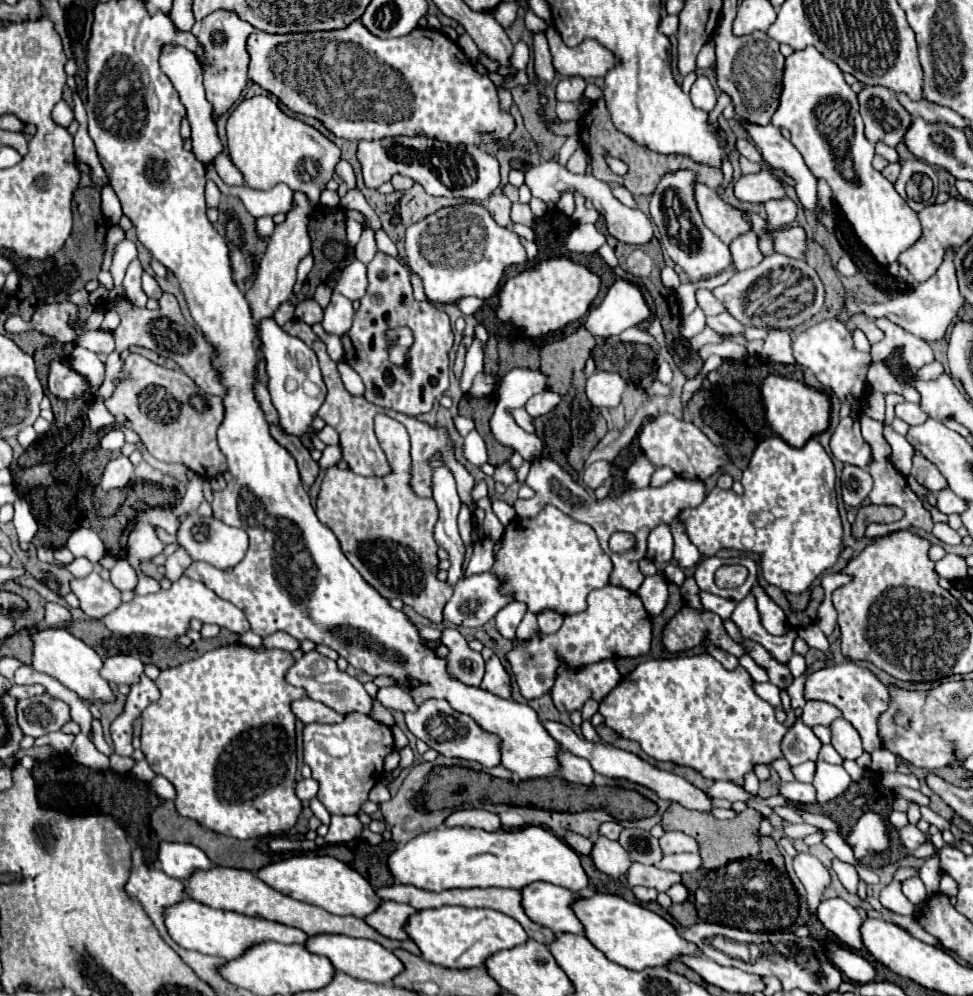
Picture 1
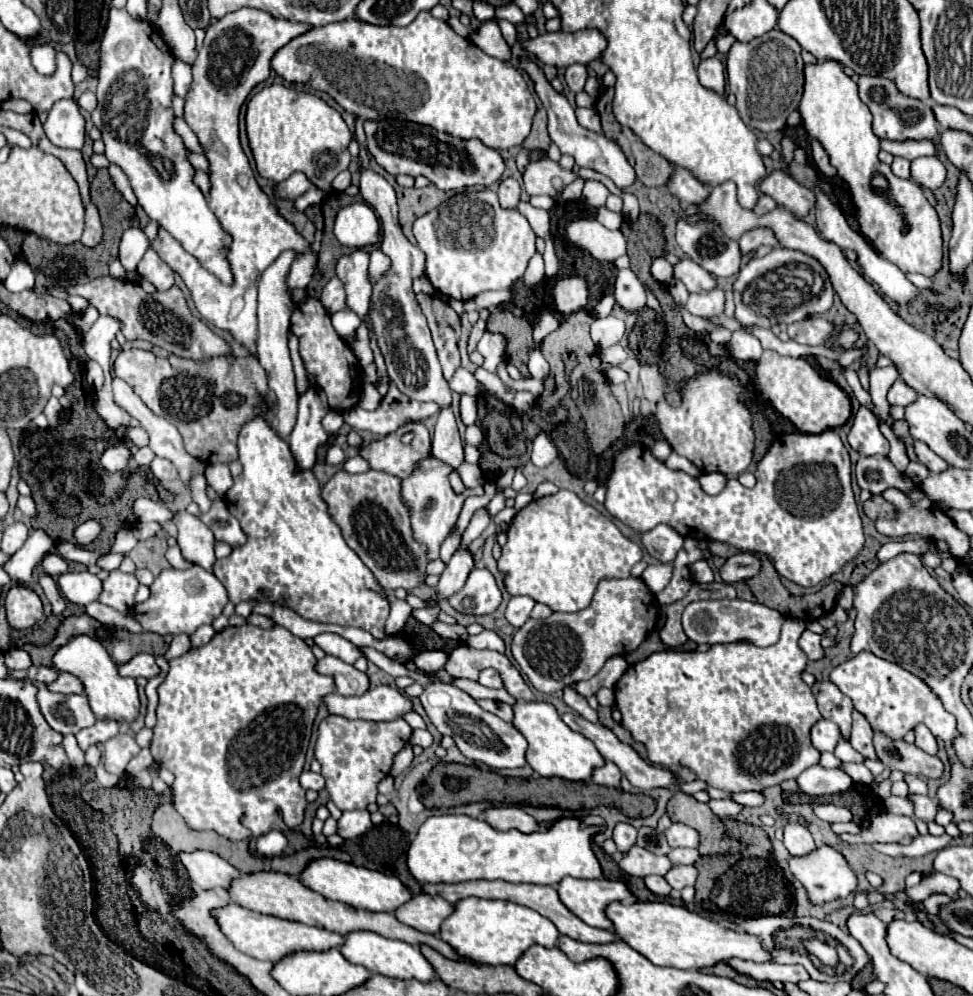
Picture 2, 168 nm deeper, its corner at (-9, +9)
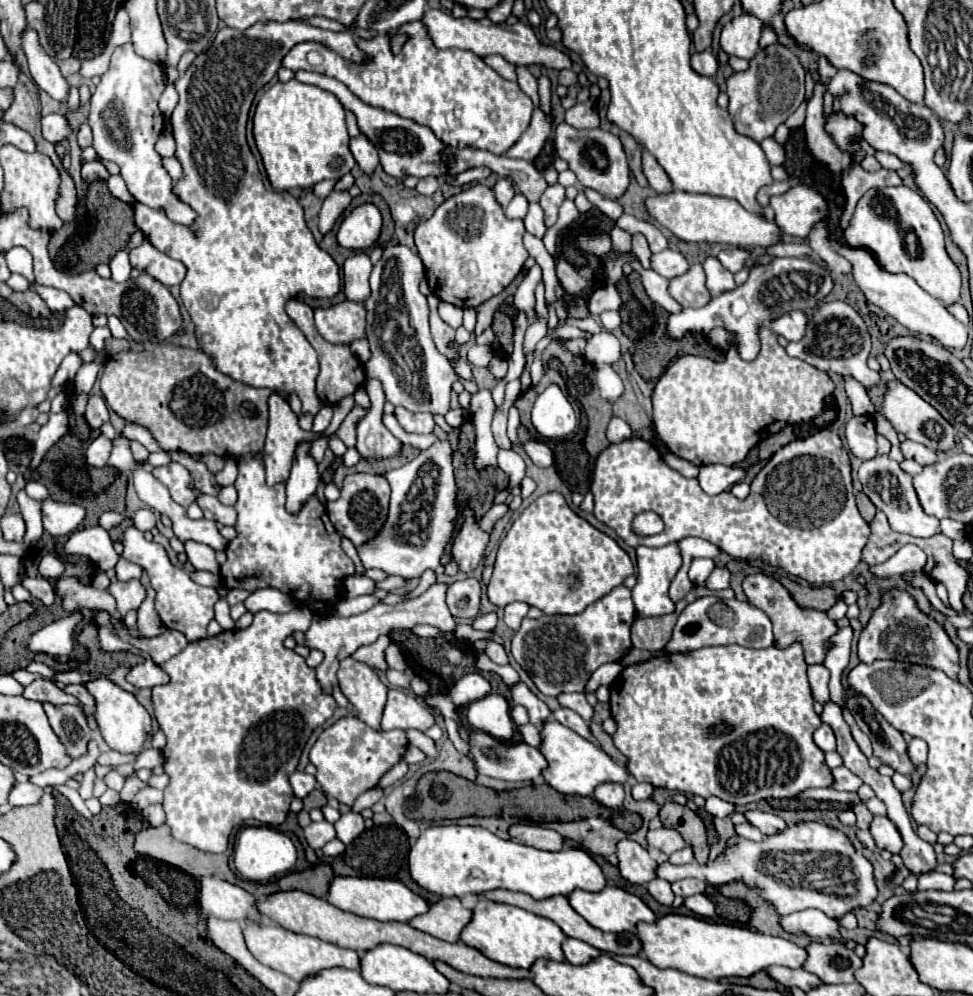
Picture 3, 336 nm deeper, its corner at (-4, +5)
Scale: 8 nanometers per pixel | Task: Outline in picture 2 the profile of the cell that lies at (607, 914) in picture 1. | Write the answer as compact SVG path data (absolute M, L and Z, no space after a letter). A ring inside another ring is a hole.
M611 903L607 907L607 917L615 925L615 933L635 951L645 955L651 963L661 967L677 967L677 969L705 969L713 967L721 961L729 959L745 959L765 963L771 961L773 955L761 945L761 939L743 931L735 931L729 927L721 927L719 923L701 917L697 913L687 911L685 907L677 907L671 903Z

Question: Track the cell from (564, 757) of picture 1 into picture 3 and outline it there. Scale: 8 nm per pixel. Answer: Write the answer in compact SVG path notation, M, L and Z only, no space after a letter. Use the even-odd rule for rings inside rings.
M600 783L594 791L594 799L606 807L620 809L624 801L624 789L620 783Z

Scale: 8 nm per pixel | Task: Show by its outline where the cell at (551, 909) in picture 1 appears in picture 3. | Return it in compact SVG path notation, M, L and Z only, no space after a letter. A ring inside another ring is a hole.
M606 885L600 893L590 893L590 891L582 891L582 889L574 889L570 895L568 895L568 903L572 905L572 909L582 917L586 919L592 927L600 929L600 931L610 931L610 933L622 933L622 931L634 931L636 929L636 923L638 921L654 921L654 913L648 909L648 905L620 889L620 887L612 887L612 885Z

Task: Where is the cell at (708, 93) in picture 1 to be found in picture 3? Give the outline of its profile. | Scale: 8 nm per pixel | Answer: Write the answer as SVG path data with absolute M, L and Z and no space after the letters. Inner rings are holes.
M706 49L704 53L694 53L694 55L692 55L692 69L694 69L698 75L714 77L716 71L718 71L718 61L716 61L714 53L712 53L710 49Z

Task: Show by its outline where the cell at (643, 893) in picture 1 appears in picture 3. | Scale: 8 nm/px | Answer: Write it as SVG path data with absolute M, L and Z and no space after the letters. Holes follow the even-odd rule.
M652 879L652 881L648 881L646 889L648 889L648 893L650 893L658 903L662 903L662 905L672 905L674 893L672 893L668 881L664 881L664 879Z

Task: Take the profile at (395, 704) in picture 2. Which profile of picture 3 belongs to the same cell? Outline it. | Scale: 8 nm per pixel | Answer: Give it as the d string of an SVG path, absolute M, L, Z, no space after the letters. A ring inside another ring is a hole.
M388 689L388 701L382 713L382 729L418 729L426 731L434 725L434 717L430 709L420 701L416 701L404 689Z

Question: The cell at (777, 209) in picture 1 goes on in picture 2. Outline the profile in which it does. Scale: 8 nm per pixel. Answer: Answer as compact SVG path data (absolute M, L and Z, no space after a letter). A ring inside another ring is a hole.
M753 229L749 233L745 233L741 239L739 239L739 247L741 247L741 253L743 257L749 255L749 253L755 253L761 245L771 245L775 247L779 241L775 239L775 235L771 233L771 229Z

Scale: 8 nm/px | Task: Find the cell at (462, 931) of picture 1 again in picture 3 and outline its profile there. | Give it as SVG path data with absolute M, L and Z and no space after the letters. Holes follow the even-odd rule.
M478 899L478 903L472 909L472 919L460 933L460 941L464 945L478 949L488 959L508 967L522 967L522 969L528 969L540 957L552 961L566 961L560 949L564 939L566 935L554 921L524 911L520 907L502 905L488 899Z

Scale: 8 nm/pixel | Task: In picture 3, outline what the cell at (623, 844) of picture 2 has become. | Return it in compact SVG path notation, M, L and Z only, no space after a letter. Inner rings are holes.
M620 839L616 845L618 855L618 869L624 879L636 885L644 885L650 879L654 879L654 867L656 861L652 855L636 841L632 839Z

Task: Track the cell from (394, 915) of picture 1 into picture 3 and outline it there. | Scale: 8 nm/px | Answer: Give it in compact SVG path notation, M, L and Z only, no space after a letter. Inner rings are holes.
M446 897L430 905L430 909L424 915L410 919L408 925L436 939L456 943L462 927L470 921L470 915L472 911L466 909L458 897Z

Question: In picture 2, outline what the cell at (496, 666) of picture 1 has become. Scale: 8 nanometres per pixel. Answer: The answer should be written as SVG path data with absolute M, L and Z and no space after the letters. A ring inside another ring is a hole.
M483 669L477 677L477 683L481 683L483 687L489 687L489 689L501 689L503 687L501 675L495 669Z

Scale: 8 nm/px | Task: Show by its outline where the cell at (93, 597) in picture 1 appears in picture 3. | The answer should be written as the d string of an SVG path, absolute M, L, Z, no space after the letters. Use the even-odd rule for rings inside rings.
M132 579L132 581L112 581L110 587L108 587L108 593L116 599L116 607L118 607L118 613L124 617L130 609L138 609L140 603L144 601L144 587L140 581Z

